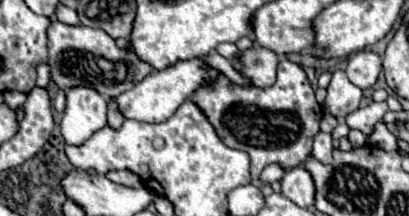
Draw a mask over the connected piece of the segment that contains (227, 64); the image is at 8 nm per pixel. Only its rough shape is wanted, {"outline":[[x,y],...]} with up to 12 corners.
{"outline":[[219,53],[209,55],[215,69],[223,71],[225,77],[241,87],[251,87],[251,79],[235,71],[229,59]]}

